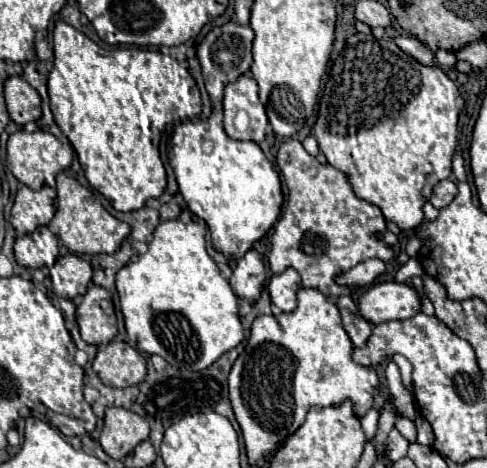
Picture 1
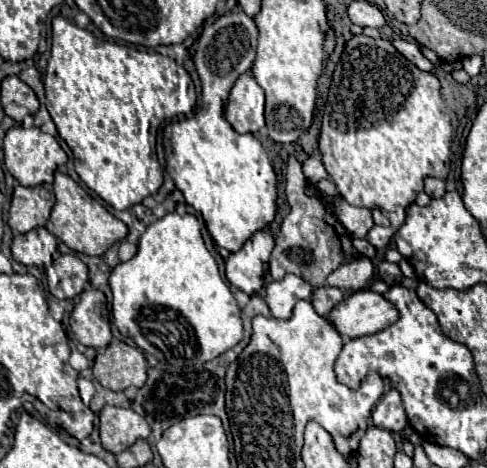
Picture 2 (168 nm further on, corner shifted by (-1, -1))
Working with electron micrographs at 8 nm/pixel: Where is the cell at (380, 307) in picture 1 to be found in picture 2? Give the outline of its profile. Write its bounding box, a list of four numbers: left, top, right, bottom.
[326,289,396,339]

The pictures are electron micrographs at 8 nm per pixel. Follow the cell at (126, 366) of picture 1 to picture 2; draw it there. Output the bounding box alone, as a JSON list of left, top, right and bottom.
[92,341,146,391]

